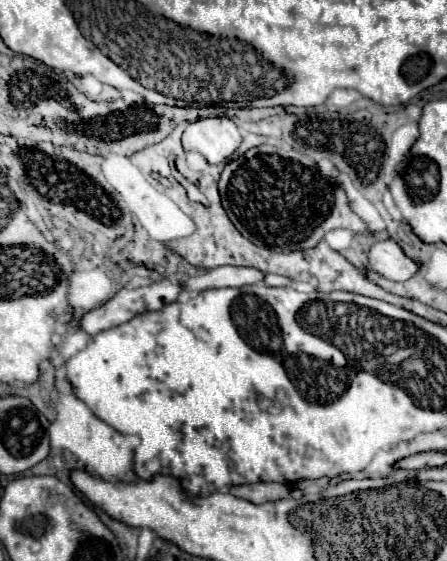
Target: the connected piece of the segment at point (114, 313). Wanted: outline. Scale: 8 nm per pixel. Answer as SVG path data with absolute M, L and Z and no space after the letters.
M161 280L137 290L121 288L111 300L85 312L79 320L79 328L87 334L97 334L115 328L123 322L129 322L137 314L149 310L161 310L165 304L175 302L179 292L181 284L173 284L169 280Z

